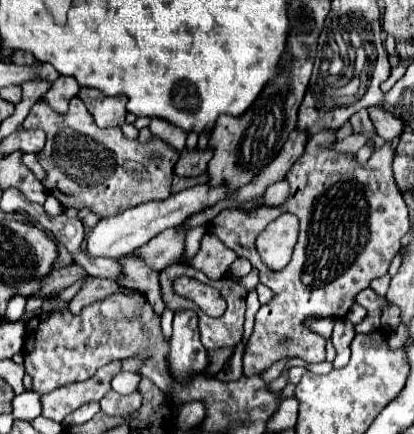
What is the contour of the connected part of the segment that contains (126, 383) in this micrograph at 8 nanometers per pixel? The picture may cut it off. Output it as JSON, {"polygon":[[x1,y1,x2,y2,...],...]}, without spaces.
{"polygon":[[119,372,113,378,113,390,119,394,131,394,137,390,141,382,141,374,139,372]]}

